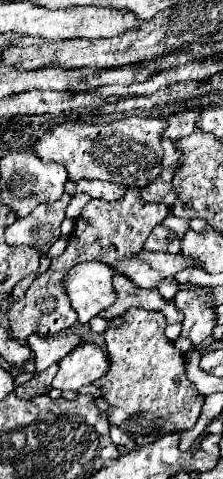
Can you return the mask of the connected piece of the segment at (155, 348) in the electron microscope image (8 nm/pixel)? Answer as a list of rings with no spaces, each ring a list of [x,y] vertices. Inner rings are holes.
[[[131,308],[121,316],[121,324],[111,324],[105,330],[105,344],[111,348],[107,354],[109,370],[105,376],[95,382],[95,386],[101,388],[101,398],[109,404],[109,422],[115,424],[121,432],[131,436],[137,446],[145,446],[155,442],[159,436],[171,434],[171,432],[187,432],[195,426],[195,422],[201,416],[203,408],[203,396],[197,392],[195,384],[185,374],[185,362],[187,356],[173,346],[173,342],[165,336],[165,316],[161,312],[147,312],[141,308]]]

